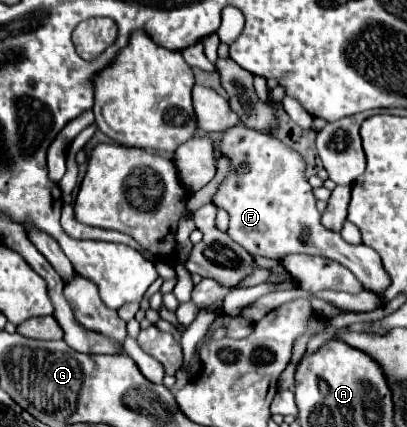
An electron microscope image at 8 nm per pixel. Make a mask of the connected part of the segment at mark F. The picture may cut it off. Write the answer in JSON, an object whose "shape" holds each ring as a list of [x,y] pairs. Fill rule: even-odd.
{"shape":[[[242,125],[224,131],[218,151],[230,161],[230,173],[218,185],[212,201],[230,215],[226,233],[238,245],[242,245],[250,255],[264,255],[270,259],[278,259],[286,253],[330,257],[348,267],[368,291],[382,295],[382,289],[386,289],[390,279],[380,265],[378,253],[366,245],[346,243],[340,233],[330,231],[320,223],[322,215],[316,209],[314,191],[304,175],[306,161],[298,151],[270,135]],[[242,165],[248,165],[246,173],[238,173]]]}

